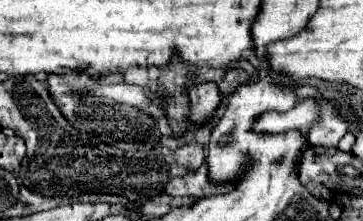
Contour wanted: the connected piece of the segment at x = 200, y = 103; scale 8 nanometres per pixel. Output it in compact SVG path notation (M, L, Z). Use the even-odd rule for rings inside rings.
M207 82L195 84L189 90L189 98L191 98L191 120L197 124L207 124L213 118L215 110L219 108L221 94L213 82Z

